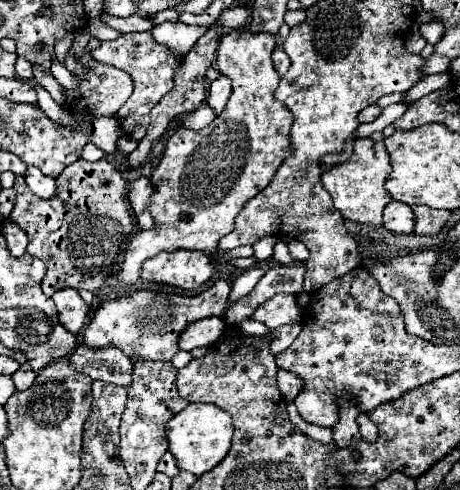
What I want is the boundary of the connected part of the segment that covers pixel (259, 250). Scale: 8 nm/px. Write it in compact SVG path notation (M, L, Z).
M262 237L262 241L258 241L254 245L254 257L258 261L266 261L272 257L272 249L274 249L274 243L276 243L276 237Z

